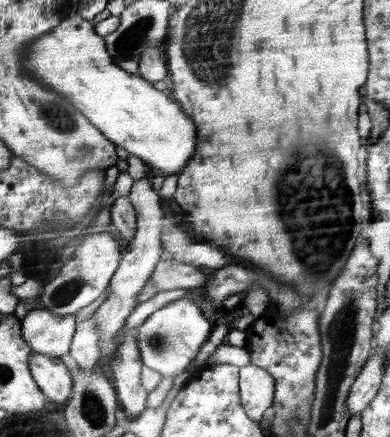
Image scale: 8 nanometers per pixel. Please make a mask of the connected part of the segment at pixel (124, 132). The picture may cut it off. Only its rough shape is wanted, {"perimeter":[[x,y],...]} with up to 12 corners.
{"perimeter":[[67,18],[25,51],[28,72],[165,176],[197,125]]}

